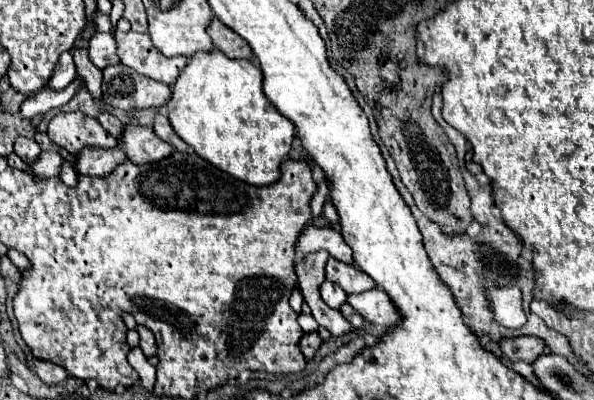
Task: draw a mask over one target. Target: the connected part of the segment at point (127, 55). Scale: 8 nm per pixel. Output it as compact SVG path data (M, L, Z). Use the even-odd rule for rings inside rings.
M116 32L116 48L122 64L134 68L142 76L148 76L156 82L174 84L182 68L186 66L186 56L166 58L152 42L148 34L138 32Z

